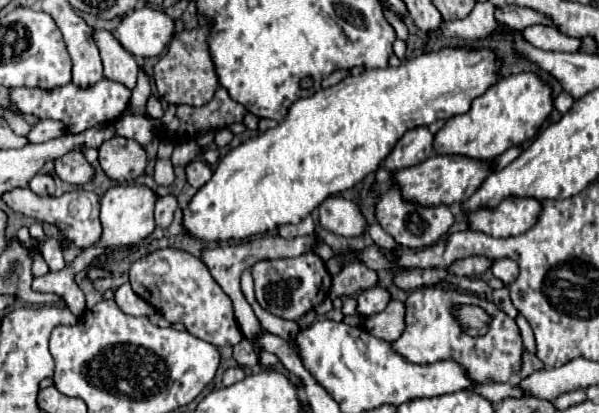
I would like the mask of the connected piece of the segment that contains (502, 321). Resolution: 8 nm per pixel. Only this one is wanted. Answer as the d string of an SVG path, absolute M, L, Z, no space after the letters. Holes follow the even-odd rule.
M423 287L411 291L411 295L405 301L407 315L405 315L405 331L403 335L393 341L393 349L405 357L411 363L437 363L437 361L455 361L463 365L467 377L475 383L483 381L495 381L495 383L507 383L513 373L521 369L521 355L523 355L523 343L519 337L519 327L515 319L505 315L501 309L495 307L493 301L461 293L455 289L445 287ZM457 303L473 303L483 307L493 319L489 325L489 333L483 337L471 337L459 329L457 319L453 317L451 309Z

